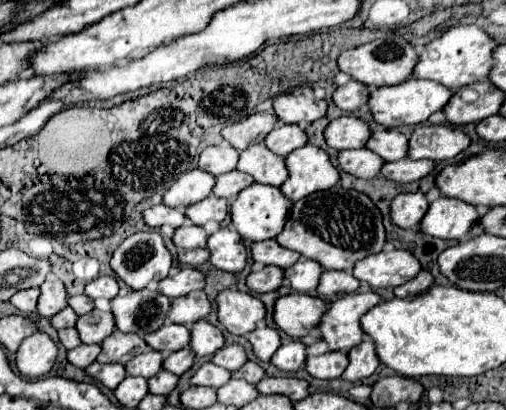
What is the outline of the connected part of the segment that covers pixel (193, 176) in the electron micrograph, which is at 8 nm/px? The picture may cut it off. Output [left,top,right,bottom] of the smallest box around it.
[163,168,215,210]

